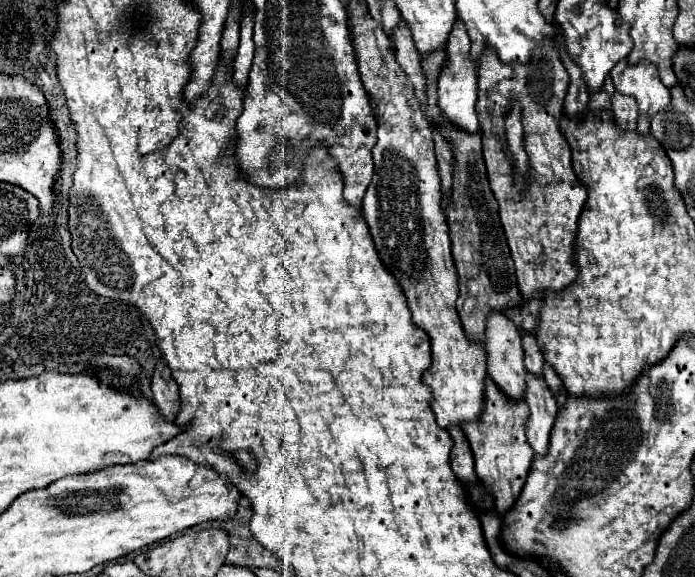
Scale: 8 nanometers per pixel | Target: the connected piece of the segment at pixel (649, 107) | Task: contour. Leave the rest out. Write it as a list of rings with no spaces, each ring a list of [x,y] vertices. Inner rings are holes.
[[[620,61],[610,71],[610,77],[618,93],[636,99],[640,115],[654,117],[672,101],[670,89],[662,85],[658,69],[652,63],[640,61],[638,65],[630,65],[628,61]]]

